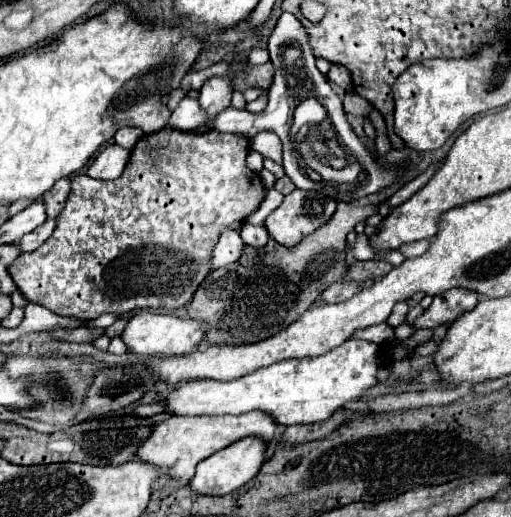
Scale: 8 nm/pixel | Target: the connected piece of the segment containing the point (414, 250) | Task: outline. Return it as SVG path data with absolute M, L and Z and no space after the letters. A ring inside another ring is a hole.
M417 240L417 242L409 242L409 244L399 246L399 252L401 252L403 256L407 256L407 258L411 258L411 256L421 256L421 252L425 252L427 244L429 244L429 240Z

